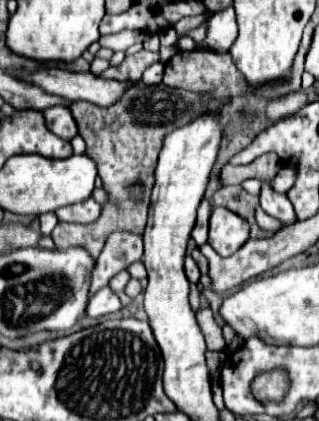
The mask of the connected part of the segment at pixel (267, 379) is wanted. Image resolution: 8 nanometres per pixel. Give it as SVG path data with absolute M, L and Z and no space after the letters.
M281 368L261 372L251 382L251 392L259 402L281 402L289 390L289 374Z

